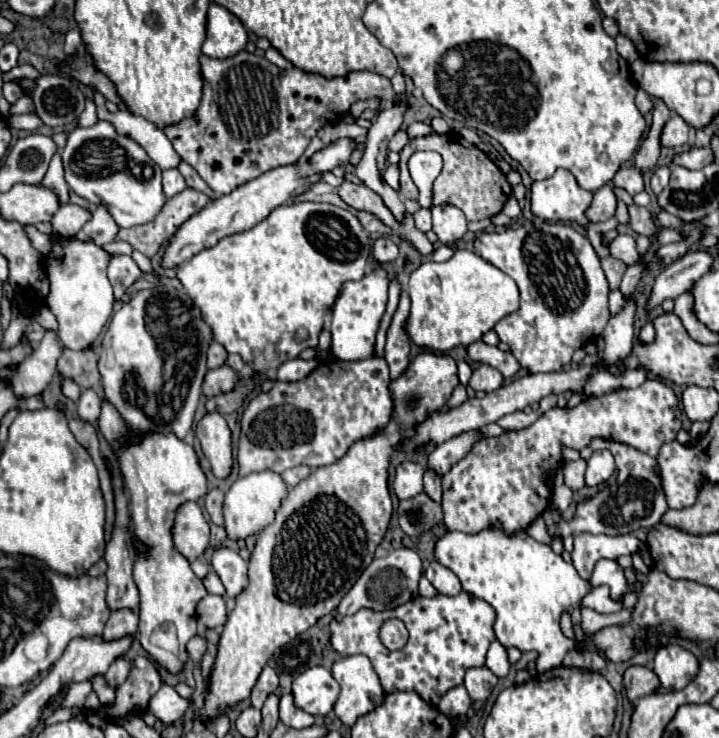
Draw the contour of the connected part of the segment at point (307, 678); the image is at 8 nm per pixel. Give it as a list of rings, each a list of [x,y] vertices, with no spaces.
[[[311,667],[293,681],[295,705],[311,715],[327,715],[339,695],[339,683],[331,671],[323,667]]]

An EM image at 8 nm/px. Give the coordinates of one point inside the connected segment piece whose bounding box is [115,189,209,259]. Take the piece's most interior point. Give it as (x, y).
(147, 238)

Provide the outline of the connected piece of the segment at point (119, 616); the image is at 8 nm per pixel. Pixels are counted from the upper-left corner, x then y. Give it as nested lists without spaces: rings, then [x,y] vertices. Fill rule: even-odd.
[[[127,609],[113,611],[107,625],[105,625],[105,631],[101,633],[101,639],[103,641],[115,641],[115,639],[135,635],[137,633],[137,621],[139,621],[139,617],[133,611],[127,611]]]

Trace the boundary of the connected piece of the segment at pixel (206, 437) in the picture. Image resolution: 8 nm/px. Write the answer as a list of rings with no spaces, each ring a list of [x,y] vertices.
[[[205,413],[197,423],[197,439],[201,441],[203,453],[211,461],[213,473],[225,479],[231,473],[231,431],[221,413]]]

